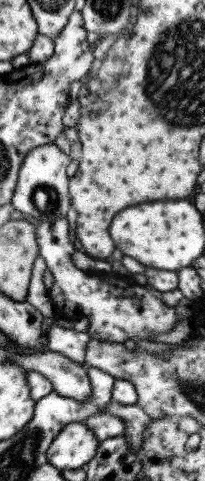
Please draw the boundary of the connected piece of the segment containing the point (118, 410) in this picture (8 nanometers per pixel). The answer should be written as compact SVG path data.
M113 400L105 404L105 407L99 408L99 414L109 414L115 416L119 422L123 422L125 426L123 436L128 440L128 449L137 454L142 441L142 432L151 422L149 416L135 403L125 406Z

